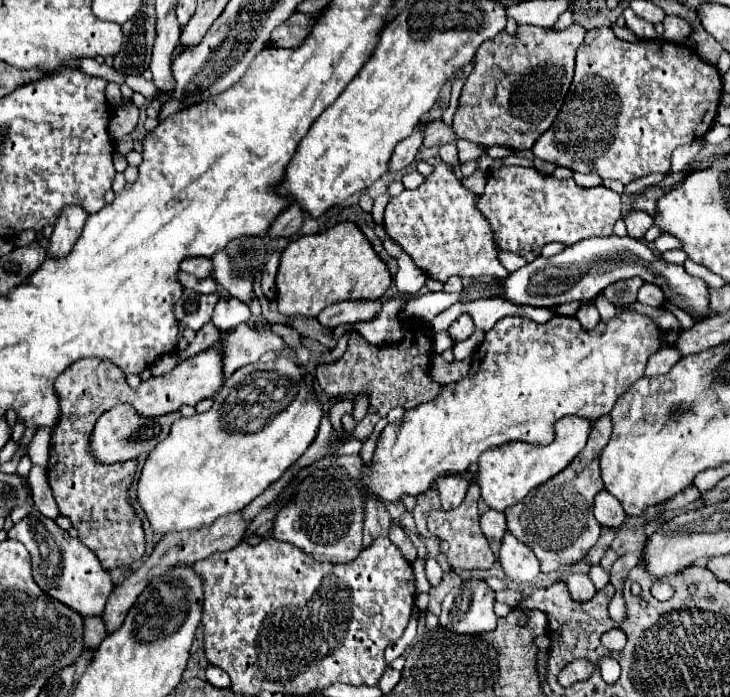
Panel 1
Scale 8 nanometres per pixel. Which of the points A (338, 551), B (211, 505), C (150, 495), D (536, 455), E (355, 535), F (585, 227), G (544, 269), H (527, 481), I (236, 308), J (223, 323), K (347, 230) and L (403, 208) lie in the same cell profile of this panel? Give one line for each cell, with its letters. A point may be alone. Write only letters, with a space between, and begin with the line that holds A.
A E
B C
D H
F
G
I J
K
L

